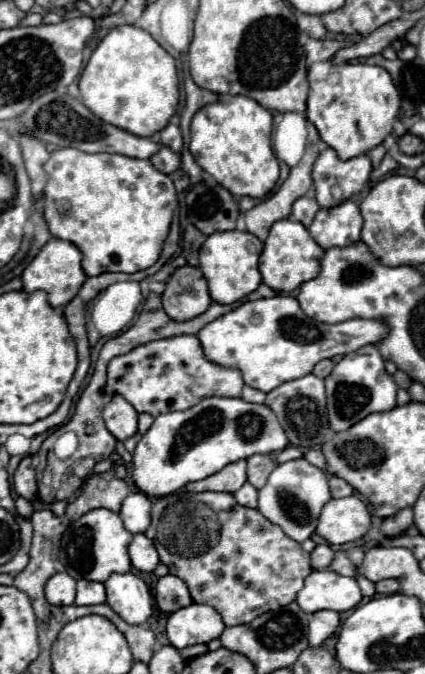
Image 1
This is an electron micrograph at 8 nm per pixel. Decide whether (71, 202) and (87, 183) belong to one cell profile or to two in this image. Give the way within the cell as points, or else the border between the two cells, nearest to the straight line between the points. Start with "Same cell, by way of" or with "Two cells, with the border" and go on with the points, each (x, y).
Same cell, by way of (84, 196)

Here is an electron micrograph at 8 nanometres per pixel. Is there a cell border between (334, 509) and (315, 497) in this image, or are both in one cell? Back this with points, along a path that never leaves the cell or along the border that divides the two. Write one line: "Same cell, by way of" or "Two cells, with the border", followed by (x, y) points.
Two cells, with the border (315, 533), (315, 528), (317, 527), (317, 522), (321, 510), (323, 509), (323, 506), (325, 506), (325, 504), (332, 499)

